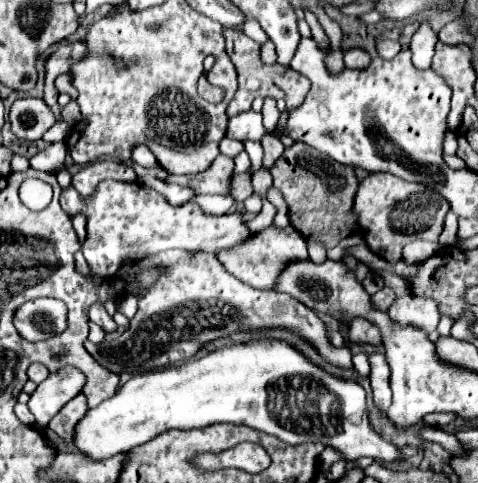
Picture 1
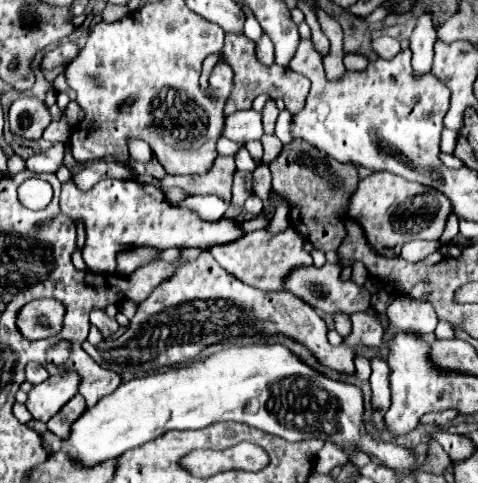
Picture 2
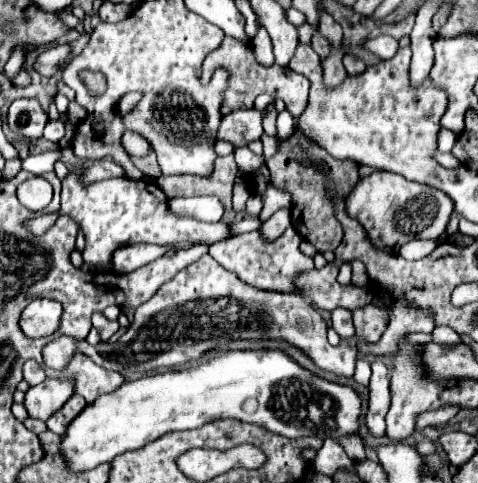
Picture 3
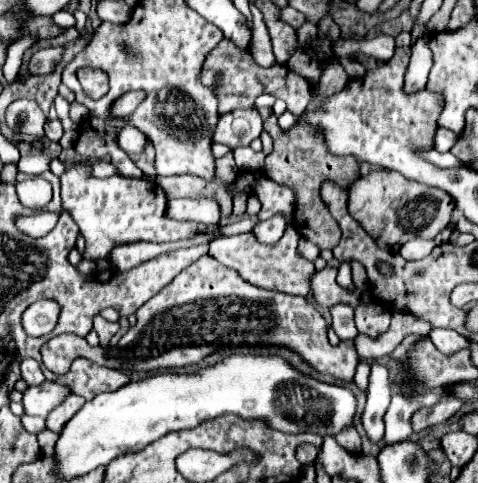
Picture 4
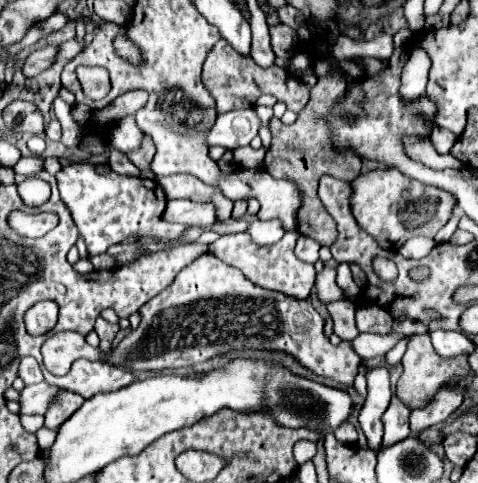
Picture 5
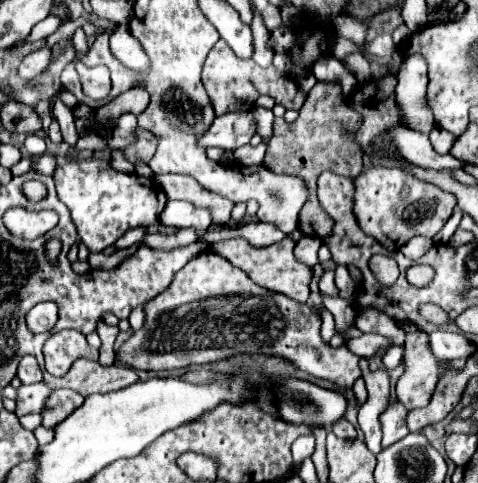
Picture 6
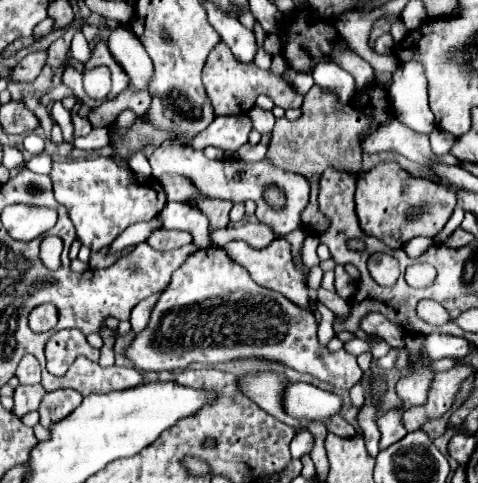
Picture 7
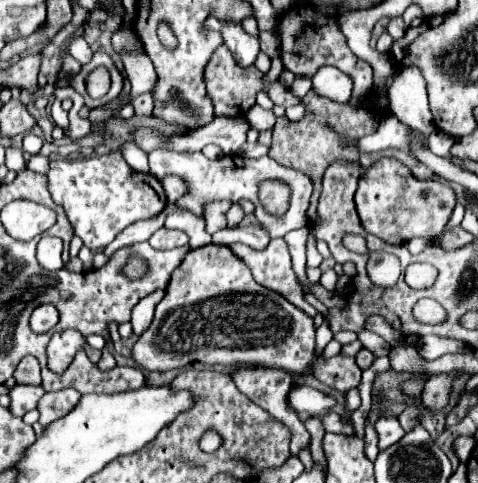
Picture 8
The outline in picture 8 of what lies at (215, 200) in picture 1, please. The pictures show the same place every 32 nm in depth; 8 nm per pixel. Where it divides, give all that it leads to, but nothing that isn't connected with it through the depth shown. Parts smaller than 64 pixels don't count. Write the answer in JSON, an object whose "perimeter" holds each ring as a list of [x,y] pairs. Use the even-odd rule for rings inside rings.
{"perimeter":[[[172,202],[164,208],[164,214],[166,214],[164,226],[186,232],[190,236],[190,246],[192,248],[200,248],[200,246],[212,242],[210,234],[206,232],[204,216],[198,216],[198,214],[190,212],[190,210],[184,210],[184,208],[180,208],[180,206],[172,204]]]}

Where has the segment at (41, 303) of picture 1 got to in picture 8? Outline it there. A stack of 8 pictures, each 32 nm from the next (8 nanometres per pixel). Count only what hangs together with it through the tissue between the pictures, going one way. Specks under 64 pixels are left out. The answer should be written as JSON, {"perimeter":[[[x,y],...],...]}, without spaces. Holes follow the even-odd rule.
{"perimeter":[[[42,304],[34,308],[30,316],[30,328],[34,332],[48,332],[58,324],[58,310],[52,304]]]}

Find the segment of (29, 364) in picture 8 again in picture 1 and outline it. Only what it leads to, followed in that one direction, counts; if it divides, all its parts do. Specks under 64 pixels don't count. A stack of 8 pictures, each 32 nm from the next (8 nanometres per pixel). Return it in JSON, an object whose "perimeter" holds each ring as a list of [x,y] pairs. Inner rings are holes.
{"perimeter":[[[32,364],[32,368],[28,368],[28,378],[32,380],[32,382],[36,382],[36,384],[40,384],[40,382],[44,382],[46,378],[48,378],[48,368],[44,366],[44,364]]]}

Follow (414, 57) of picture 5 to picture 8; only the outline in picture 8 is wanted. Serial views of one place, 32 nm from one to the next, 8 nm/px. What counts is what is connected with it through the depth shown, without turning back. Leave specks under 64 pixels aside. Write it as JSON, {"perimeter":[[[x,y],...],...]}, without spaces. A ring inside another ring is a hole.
{"perimeter":[[[398,68],[392,78],[392,86],[388,88],[388,100],[392,114],[412,130],[422,134],[434,132],[432,112],[428,108],[426,84],[420,68]]]}

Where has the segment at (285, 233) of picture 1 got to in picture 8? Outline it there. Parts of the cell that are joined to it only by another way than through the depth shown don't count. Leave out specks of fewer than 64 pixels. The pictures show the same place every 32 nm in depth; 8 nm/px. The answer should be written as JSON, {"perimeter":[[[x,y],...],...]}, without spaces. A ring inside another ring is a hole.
{"perimeter":[[[278,238],[272,240],[268,244],[266,250],[252,250],[250,246],[242,244],[242,242],[234,242],[228,248],[232,248],[232,254],[238,260],[244,260],[244,264],[248,264],[254,280],[264,286],[270,288],[274,292],[280,292],[286,300],[290,300],[292,304],[296,304],[300,310],[304,310],[308,316],[316,316],[316,308],[312,308],[304,296],[306,290],[300,284],[298,276],[292,270],[292,262],[290,262],[290,252],[288,252],[288,244]]]}

